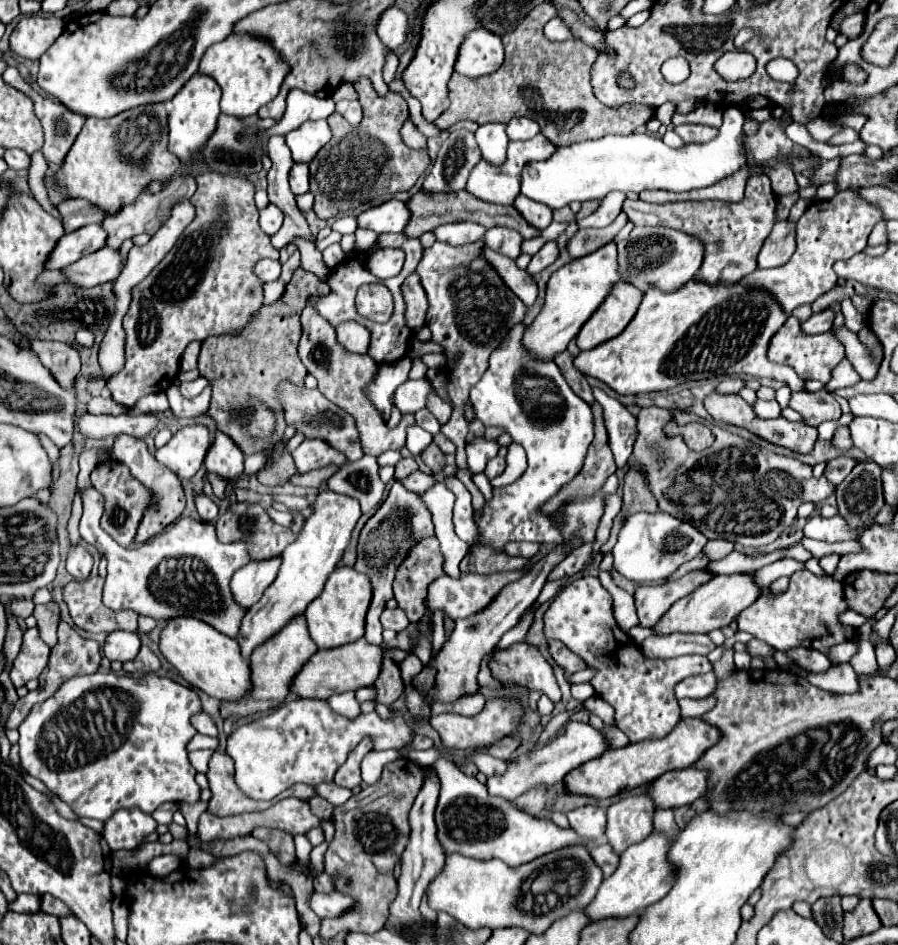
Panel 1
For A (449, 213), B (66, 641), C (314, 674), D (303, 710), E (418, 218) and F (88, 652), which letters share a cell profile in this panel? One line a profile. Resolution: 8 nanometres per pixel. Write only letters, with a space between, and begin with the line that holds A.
A E
B F
C
D

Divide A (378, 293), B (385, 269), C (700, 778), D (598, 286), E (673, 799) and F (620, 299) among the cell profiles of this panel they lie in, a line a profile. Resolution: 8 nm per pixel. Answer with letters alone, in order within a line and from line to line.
A
B
C E
D
F

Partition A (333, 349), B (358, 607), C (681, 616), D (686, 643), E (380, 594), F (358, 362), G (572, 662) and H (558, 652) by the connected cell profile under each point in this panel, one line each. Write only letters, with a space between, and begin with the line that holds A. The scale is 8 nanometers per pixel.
A F
B
C
D
E
G H

